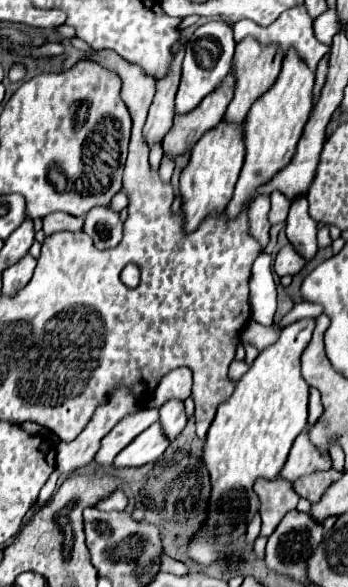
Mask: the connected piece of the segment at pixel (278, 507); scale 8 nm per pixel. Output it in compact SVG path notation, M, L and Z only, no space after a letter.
M257 479L253 485L253 491L259 497L261 509L261 537L269 537L273 533L273 529L277 529L277 523L285 517L285 513L289 513L291 509L297 507L297 493L293 491L289 481L283 479L273 479L273 481L265 481L265 479Z

